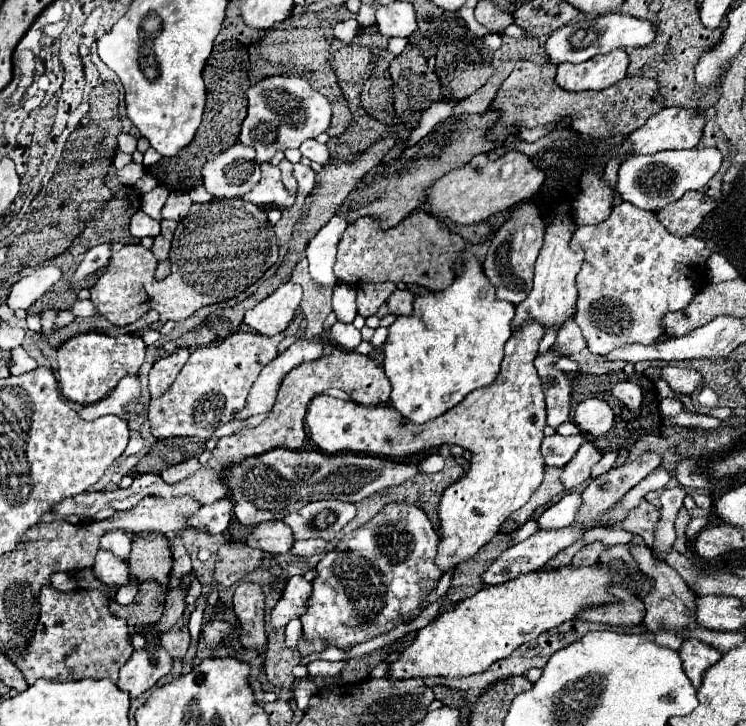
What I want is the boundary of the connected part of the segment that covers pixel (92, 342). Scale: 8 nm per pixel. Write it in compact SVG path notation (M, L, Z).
M84 333L68 339L58 347L58 385L66 399L88 405L104 399L122 377L140 371L146 345L136 334L109 336L105 333Z

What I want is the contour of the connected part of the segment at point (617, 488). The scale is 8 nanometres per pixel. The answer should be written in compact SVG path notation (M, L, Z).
M644 453L634 463L610 469L608 473L590 481L582 491L582 505L572 525L584 525L592 529L596 519L610 507L614 507L634 485L638 485L648 473L658 469L660 457L656 453Z

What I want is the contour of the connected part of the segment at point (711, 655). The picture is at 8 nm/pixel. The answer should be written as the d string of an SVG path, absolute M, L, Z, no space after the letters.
M696 639L684 641L684 645L680 647L678 653L682 657L684 671L696 689L702 683L702 673L722 657L722 653L718 649L702 643L702 641L696 641Z

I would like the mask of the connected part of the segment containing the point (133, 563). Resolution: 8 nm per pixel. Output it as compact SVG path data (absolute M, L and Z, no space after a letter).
M162 533L136 535L132 539L128 567L130 575L134 575L138 581L156 579L158 583L168 583L172 569L172 549L166 535Z

